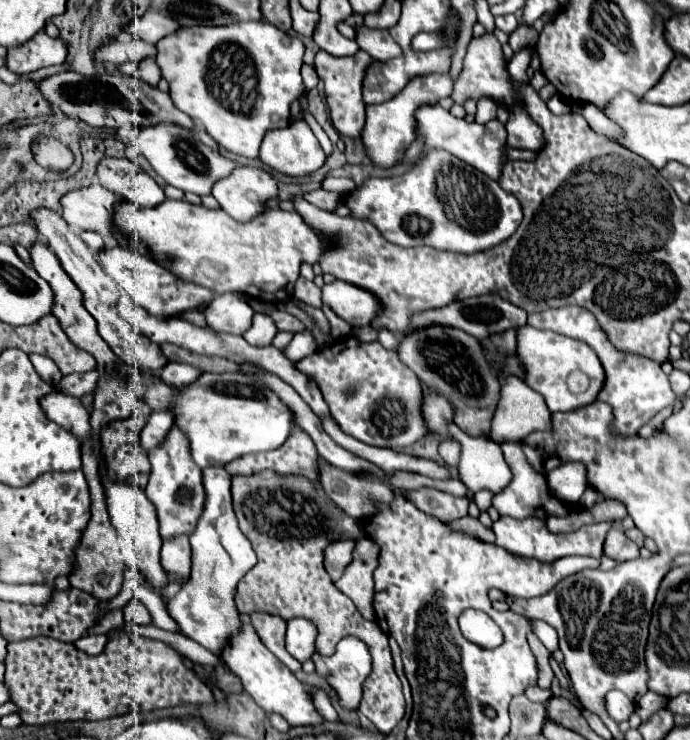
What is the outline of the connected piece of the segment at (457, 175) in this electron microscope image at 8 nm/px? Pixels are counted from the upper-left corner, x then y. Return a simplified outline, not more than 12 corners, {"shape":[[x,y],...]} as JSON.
{"shape":[[446,150],[346,198],[392,244],[466,254],[522,206]]}

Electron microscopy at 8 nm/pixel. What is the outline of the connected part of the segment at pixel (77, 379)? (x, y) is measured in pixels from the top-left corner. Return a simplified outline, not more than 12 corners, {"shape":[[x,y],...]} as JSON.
{"shape":[[98,370],[70,374],[58,382],[58,390],[80,396],[96,390]]}

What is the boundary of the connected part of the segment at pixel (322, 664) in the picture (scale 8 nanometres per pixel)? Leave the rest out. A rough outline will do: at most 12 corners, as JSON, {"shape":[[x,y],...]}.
{"shape":[[344,638],[334,656],[314,654],[316,672],[356,710],[372,670],[358,638]]}

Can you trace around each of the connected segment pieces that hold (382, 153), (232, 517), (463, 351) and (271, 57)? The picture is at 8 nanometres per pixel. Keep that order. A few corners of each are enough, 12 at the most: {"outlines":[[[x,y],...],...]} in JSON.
{"outlines":[[[448,74],[414,78],[366,106],[364,152],[394,168],[416,140],[416,110],[452,94]],[[224,468],[202,470],[190,578],[166,604],[180,632],[222,654],[234,590],[256,564]],[[458,328],[402,336],[398,356],[424,390],[456,408],[458,428],[488,436],[500,380]],[[266,20],[190,26],[156,62],[178,110],[258,158],[306,88]]]}

